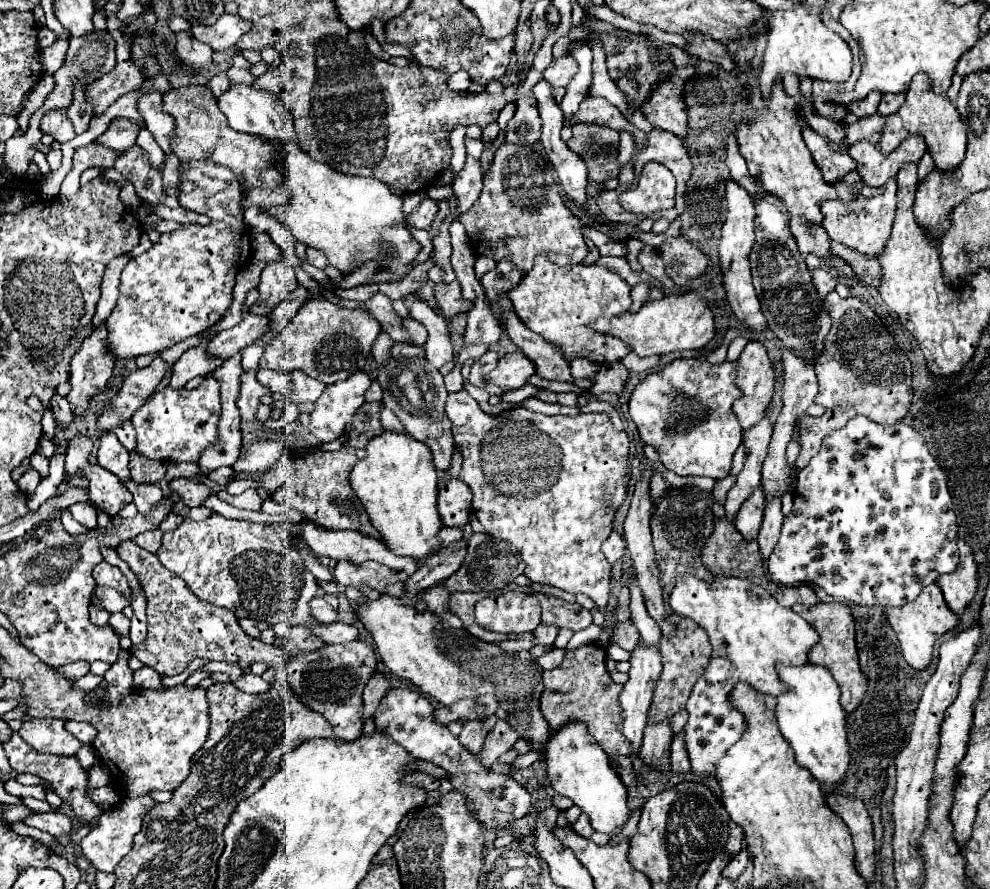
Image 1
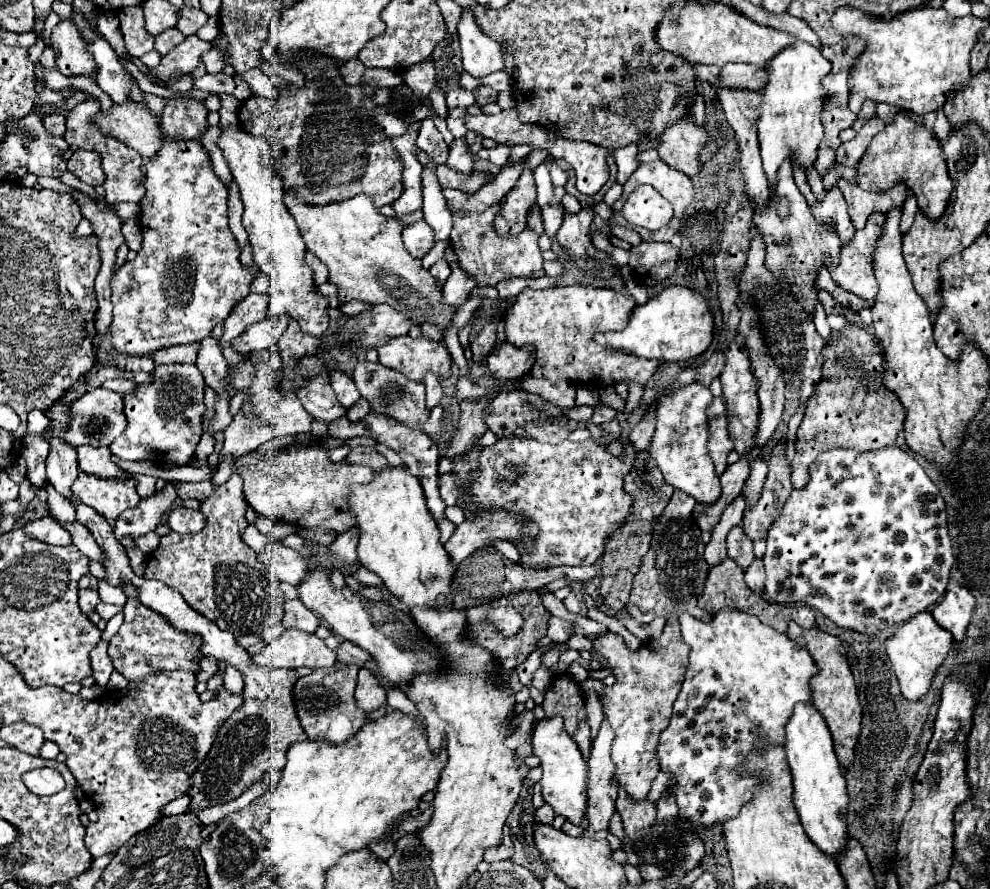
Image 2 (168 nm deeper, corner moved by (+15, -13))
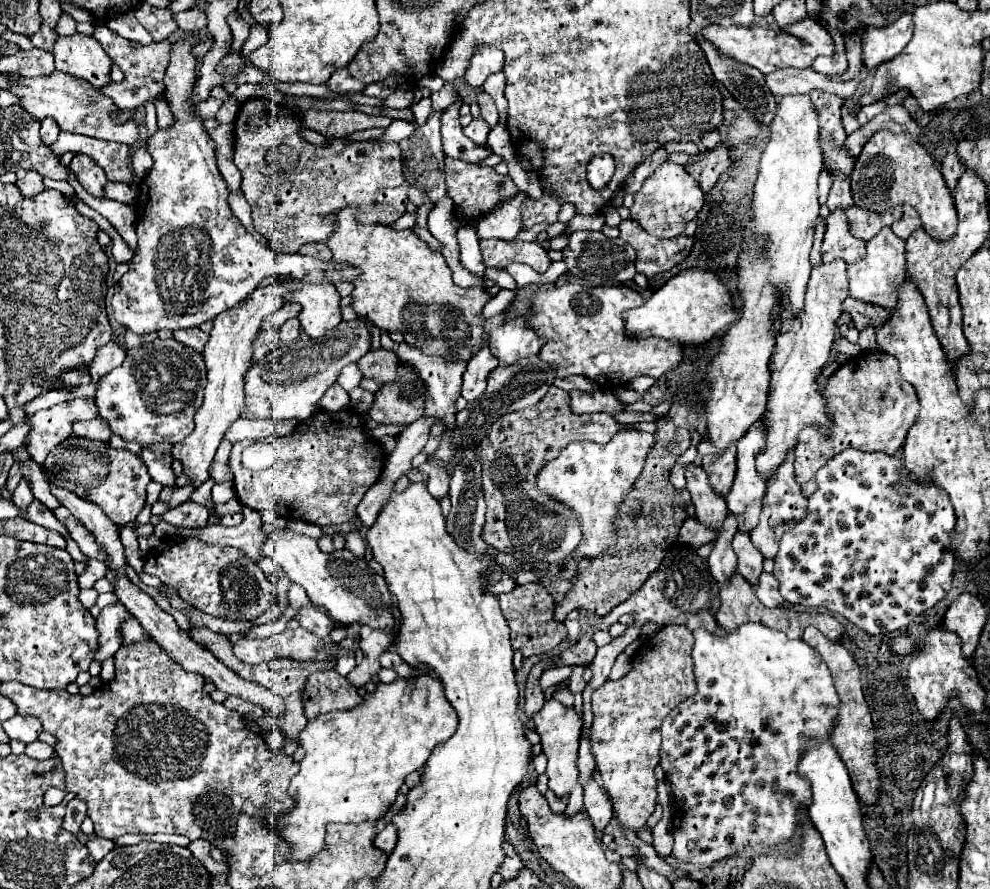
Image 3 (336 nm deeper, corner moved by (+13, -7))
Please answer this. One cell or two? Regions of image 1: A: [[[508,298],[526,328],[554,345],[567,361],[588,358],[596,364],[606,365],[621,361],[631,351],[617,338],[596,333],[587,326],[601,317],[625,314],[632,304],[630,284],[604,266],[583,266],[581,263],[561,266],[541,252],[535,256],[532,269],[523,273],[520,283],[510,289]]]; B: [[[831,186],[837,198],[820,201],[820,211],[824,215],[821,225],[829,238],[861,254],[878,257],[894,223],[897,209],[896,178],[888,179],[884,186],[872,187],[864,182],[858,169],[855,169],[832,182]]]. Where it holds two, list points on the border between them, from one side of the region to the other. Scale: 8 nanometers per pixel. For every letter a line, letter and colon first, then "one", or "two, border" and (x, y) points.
A: one
B: one

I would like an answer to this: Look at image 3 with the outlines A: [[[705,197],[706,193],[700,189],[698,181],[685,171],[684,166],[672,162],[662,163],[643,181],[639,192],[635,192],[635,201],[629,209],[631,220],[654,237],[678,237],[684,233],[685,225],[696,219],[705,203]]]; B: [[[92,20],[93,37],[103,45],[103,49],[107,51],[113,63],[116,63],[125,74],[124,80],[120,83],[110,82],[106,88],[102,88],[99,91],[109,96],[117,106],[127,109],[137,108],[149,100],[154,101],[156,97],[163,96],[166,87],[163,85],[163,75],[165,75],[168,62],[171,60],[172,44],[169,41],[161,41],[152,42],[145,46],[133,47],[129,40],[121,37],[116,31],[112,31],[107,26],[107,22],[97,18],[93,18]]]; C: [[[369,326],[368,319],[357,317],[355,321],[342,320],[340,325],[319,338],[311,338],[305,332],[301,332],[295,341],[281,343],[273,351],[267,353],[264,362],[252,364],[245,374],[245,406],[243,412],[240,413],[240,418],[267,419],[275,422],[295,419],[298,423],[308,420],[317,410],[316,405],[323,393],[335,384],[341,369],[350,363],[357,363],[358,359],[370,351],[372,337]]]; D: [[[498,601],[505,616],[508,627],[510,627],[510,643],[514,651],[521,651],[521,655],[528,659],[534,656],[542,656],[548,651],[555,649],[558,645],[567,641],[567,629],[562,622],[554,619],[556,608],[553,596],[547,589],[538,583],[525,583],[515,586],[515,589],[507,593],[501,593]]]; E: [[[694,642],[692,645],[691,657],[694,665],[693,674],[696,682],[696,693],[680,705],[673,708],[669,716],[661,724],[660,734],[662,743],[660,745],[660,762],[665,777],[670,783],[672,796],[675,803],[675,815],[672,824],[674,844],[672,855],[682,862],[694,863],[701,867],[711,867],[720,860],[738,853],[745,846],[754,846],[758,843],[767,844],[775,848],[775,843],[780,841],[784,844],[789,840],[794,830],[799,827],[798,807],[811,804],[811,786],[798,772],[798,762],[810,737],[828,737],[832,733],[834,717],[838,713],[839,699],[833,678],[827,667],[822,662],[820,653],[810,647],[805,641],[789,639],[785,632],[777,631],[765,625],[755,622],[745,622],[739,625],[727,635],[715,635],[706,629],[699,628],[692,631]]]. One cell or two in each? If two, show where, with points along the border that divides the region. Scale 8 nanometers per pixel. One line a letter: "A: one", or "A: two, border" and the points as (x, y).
A: one
B: one
C: one
D: one
E: one

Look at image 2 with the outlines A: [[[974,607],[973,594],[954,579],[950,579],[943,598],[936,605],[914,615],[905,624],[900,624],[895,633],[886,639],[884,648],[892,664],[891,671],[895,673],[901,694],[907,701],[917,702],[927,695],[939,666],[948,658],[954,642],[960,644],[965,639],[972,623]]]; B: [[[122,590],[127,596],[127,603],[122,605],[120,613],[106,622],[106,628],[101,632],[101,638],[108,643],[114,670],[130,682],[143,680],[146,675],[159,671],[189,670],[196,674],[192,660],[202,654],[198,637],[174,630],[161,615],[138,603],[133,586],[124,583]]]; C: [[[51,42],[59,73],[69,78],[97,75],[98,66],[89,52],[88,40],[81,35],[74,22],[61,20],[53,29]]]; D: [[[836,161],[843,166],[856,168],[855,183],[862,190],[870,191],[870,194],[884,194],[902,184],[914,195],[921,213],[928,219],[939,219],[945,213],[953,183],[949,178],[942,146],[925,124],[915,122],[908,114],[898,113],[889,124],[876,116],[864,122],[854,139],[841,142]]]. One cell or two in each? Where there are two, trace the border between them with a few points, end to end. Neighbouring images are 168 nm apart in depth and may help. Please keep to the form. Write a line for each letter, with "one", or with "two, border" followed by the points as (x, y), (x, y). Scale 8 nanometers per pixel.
A: two, border (930, 610), (934, 620), (953, 637), (954, 641)
B: two, border (122, 610), (124, 616), (122, 622), (110, 637), (108, 643)
C: one
D: two, border (886, 124), (870, 140), (856, 167)

